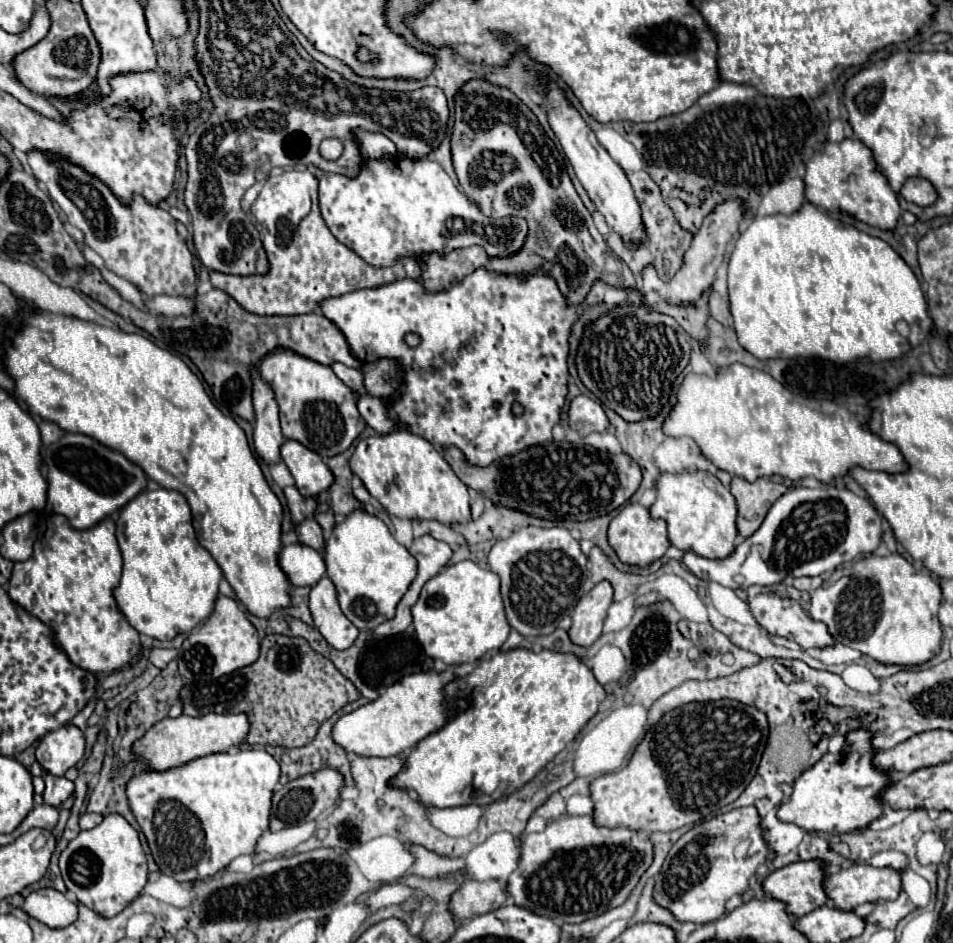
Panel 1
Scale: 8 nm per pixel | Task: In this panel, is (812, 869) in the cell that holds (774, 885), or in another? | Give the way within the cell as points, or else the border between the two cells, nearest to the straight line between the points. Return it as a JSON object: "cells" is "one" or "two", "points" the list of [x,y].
{"cells":"one","points":[[792,883]]}

